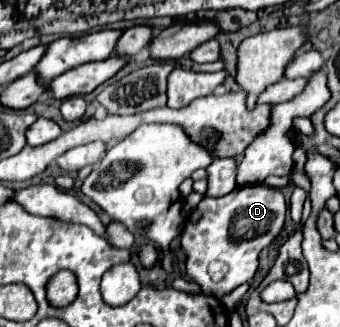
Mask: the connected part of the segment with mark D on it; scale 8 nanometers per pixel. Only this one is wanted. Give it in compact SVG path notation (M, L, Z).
M265 183L239 187L233 193L213 199L205 195L197 209L189 215L181 233L181 249L185 251L185 273L197 283L205 295L223 297L237 285L253 279L257 271L257 259L263 247L267 247L281 231L287 205L279 189Z

